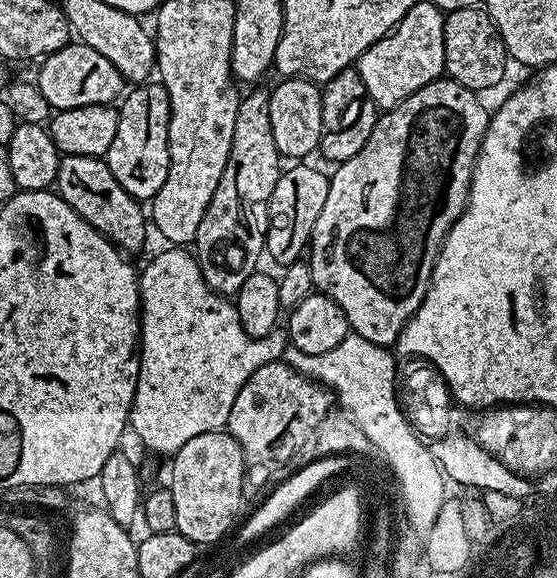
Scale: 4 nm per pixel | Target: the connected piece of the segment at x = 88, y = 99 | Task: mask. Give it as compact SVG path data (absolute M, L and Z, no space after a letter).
M69 43L63 45L58 51L51 53L49 57L39 62L40 70L34 76L35 85L42 91L46 103L53 110L73 109L74 107L86 107L87 105L110 105L125 92L126 80L109 59L94 51L93 47L81 43Z

